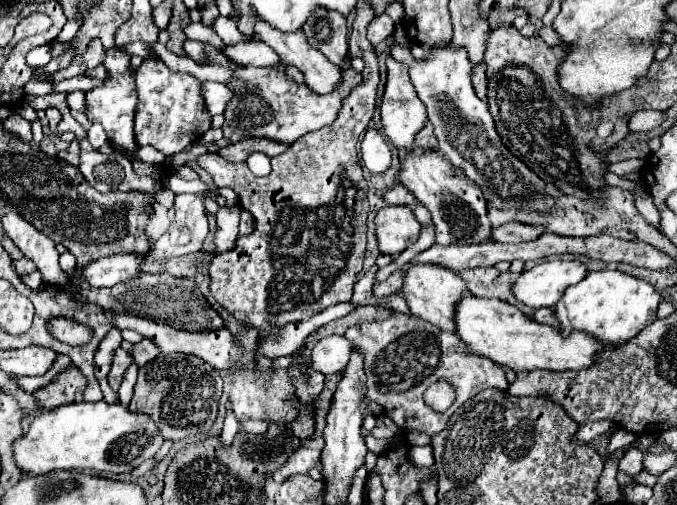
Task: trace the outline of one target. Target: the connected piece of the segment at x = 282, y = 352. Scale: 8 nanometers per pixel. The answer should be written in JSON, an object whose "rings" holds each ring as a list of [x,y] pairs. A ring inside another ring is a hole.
{"rings":[[[347,300],[347,302],[339,302],[335,306],[329,306],[329,308],[321,310],[319,314],[315,314],[309,320],[301,320],[297,324],[291,322],[291,324],[285,324],[285,326],[273,326],[269,330],[269,334],[267,334],[269,338],[265,336],[263,342],[261,342],[261,346],[257,346],[257,348],[259,348],[259,352],[263,356],[269,356],[269,358],[289,356],[293,350],[297,350],[303,344],[303,340],[309,334],[313,334],[315,330],[319,330],[321,326],[325,326],[331,320],[347,316],[355,308],[357,308],[355,302]]]}

